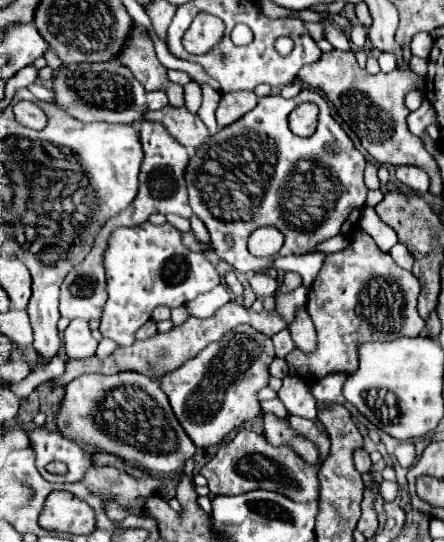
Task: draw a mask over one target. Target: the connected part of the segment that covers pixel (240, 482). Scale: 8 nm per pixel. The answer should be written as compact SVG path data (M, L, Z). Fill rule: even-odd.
M291 415L291 429L313 441L319 449L319 459L317 463L307 463L301 459L289 445L279 445L273 447L265 435L241 429L237 437L225 445L219 447L215 457L207 461L201 467L201 475L207 479L207 485L211 489L211 495L241 495L247 491L263 489L263 491L275 491L281 493L293 501L317 501L319 499L319 469L323 461L329 457L329 439L325 433L321 433L313 421L305 417Z

